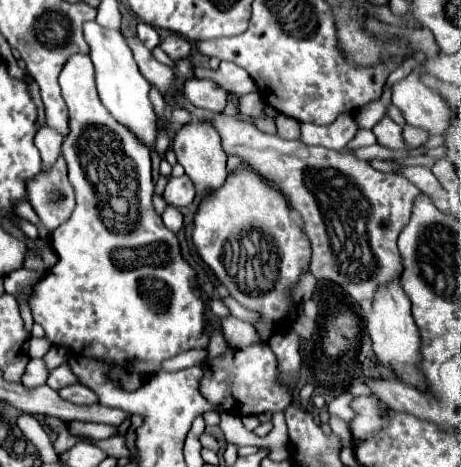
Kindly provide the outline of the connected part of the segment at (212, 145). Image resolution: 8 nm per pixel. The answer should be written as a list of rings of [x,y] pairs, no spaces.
[[[189,122],[187,126],[183,126],[173,138],[173,152],[177,154],[179,164],[185,168],[185,174],[191,178],[199,196],[207,196],[209,192],[215,192],[223,186],[227,178],[227,154],[223,152],[219,134],[215,132],[215,128],[211,128],[211,124]]]

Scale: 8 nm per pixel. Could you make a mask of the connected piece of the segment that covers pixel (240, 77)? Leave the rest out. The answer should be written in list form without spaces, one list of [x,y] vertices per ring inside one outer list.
[[[221,62],[219,70],[215,70],[215,72],[195,67],[194,73],[196,78],[215,80],[223,90],[227,90],[231,94],[247,94],[247,92],[257,90],[255,80],[233,62]]]

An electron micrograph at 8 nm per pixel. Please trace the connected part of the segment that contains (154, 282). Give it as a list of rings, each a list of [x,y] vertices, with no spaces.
[[[75,54],[67,60],[67,64],[63,66],[61,74],[59,74],[59,86],[63,92],[63,98],[67,102],[69,108],[69,116],[71,116],[71,132],[69,136],[63,140],[63,156],[65,162],[69,166],[69,180],[75,188],[77,194],[77,208],[73,212],[73,216],[67,220],[67,224],[61,224],[55,232],[53,232],[53,248],[59,254],[59,262],[49,270],[49,274],[37,282],[33,298],[31,298],[31,310],[33,310],[33,320],[37,324],[43,326],[47,338],[51,344],[55,346],[67,346],[71,352],[83,354],[83,356],[91,356],[91,358],[99,358],[105,360],[107,364],[111,364],[111,378],[115,380],[117,386],[125,388],[125,390],[137,390],[145,378],[141,374],[129,372],[129,360],[153,360],[153,362],[163,362],[171,356],[177,356],[181,352],[187,352],[191,348],[205,348],[209,344],[209,334],[207,334],[207,326],[209,320],[205,316],[205,304],[201,300],[201,294],[195,290],[195,272],[193,268],[183,260],[181,250],[179,250],[179,242],[177,236],[165,228],[165,224],[161,222],[161,218],[157,216],[157,212],[153,210],[151,198],[153,198],[153,180],[151,180],[151,160],[149,160],[149,148],[145,148],[125,126],[121,126],[119,122],[115,122],[115,118],[111,118],[111,114],[107,112],[107,108],[103,108],[97,90],[95,90],[95,72],[93,72],[93,64],[91,58],[85,54]]]

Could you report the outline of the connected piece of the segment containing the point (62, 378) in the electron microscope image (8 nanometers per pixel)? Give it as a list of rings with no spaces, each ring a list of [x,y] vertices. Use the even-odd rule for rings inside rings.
[[[63,364],[63,366],[59,366],[59,368],[55,368],[53,372],[49,373],[48,379],[46,383],[54,389],[60,386],[68,386],[78,382],[77,376],[71,372],[71,368],[67,366],[67,364]],[[54,376],[55,380],[54,380]]]

